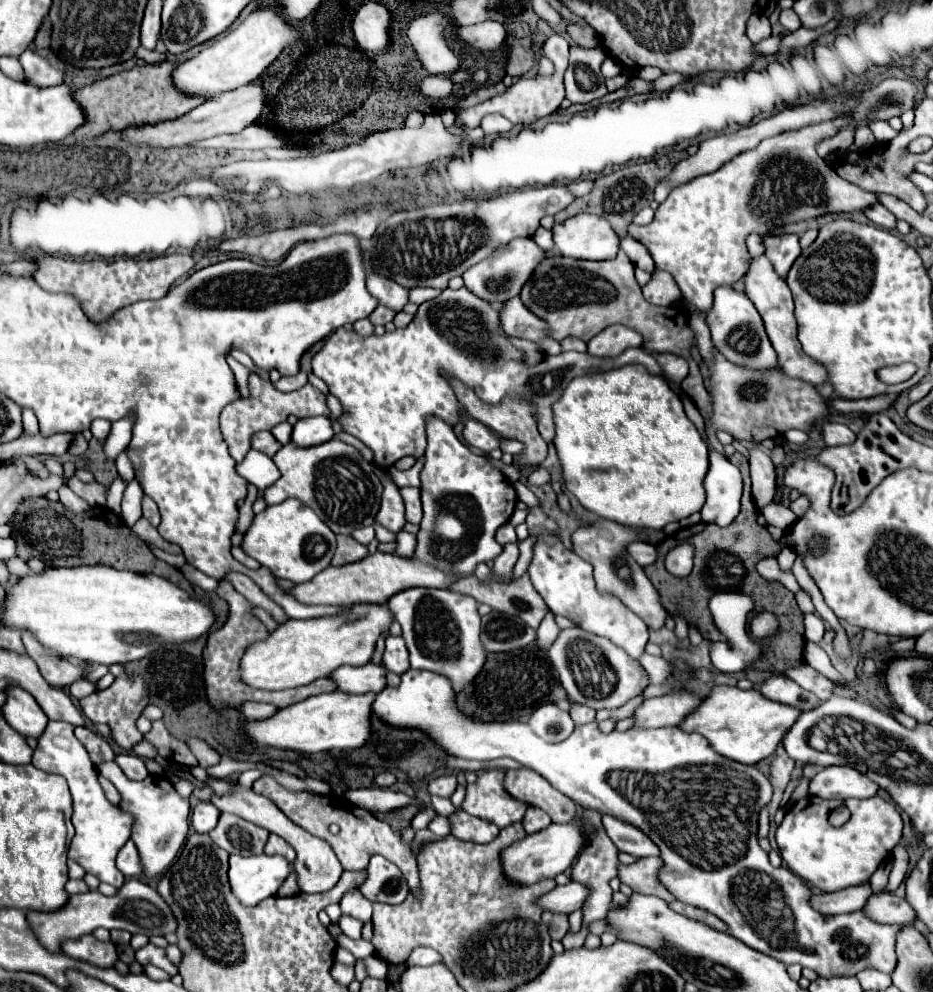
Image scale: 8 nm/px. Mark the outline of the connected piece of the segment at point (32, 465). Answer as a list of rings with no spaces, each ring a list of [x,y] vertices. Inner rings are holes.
[[[20,456],[20,458],[22,461],[26,461],[26,465],[28,465],[28,469],[30,469],[30,471],[34,471],[36,475],[40,475],[42,479],[46,479],[46,477],[50,475],[50,471],[48,471],[48,469],[46,469],[46,467],[40,463],[40,459],[38,459],[38,457]]]

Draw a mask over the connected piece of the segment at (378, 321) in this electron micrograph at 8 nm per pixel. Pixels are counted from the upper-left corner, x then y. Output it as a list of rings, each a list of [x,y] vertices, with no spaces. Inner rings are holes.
[[[378,305],[378,307],[372,311],[370,321],[372,321],[374,325],[386,325],[386,323],[390,323],[390,321],[394,319],[394,315],[396,315],[396,311],[392,311],[390,307],[382,307],[382,305]]]

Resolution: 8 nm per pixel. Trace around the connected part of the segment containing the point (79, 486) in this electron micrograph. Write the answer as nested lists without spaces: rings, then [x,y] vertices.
[[[72,475],[66,485],[76,493],[80,495],[82,499],[86,499],[92,507],[94,505],[106,505],[106,487],[100,485],[100,483],[82,483],[76,475]]]

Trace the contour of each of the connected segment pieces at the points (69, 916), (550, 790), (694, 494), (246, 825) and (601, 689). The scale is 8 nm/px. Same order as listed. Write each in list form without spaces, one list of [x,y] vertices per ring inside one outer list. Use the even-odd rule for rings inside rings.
[[[128,879],[114,897],[106,897],[100,891],[88,891],[84,895],[72,895],[64,907],[50,911],[50,913],[38,913],[30,911],[28,921],[38,935],[40,943],[48,951],[60,951],[62,941],[66,939],[78,939],[82,933],[92,933],[98,927],[104,929],[124,929],[132,935],[142,933],[142,935],[168,935],[176,933],[176,917],[172,915],[172,909],[164,899],[158,895],[158,891],[138,879]]]
[[[506,769],[504,789],[514,799],[548,813],[552,823],[568,823],[576,819],[576,803],[556,791],[542,775],[532,769]]]
[[[624,365],[620,369],[612,369],[612,371],[604,371],[604,373],[594,373],[594,375],[584,375],[584,377],[576,377],[574,381],[570,381],[570,385],[564,389],[560,401],[554,403],[554,423],[556,423],[556,437],[554,437],[554,447],[562,465],[562,475],[564,475],[564,483],[566,489],[576,495],[576,499],[592,513],[616,521],[620,525],[632,525],[632,527],[648,527],[648,529],[664,529],[668,523],[680,521],[690,517],[692,513],[700,511],[704,505],[704,475],[708,473],[708,445],[702,439],[700,431],[694,427],[694,423],[686,417],[684,407],[680,397],[668,387],[668,383],[662,377],[656,377],[652,373],[648,373],[646,367],[640,365]]]
[[[222,813],[218,825],[210,833],[212,841],[218,847],[222,847],[228,853],[244,857],[260,855],[264,851],[268,835],[270,831],[260,829],[258,825],[230,813]]]
[[[564,629],[548,651],[552,665],[560,673],[562,687],[570,699],[592,709],[618,709],[632,697],[640,695],[648,685],[644,667],[604,637],[596,637],[582,629]]]

